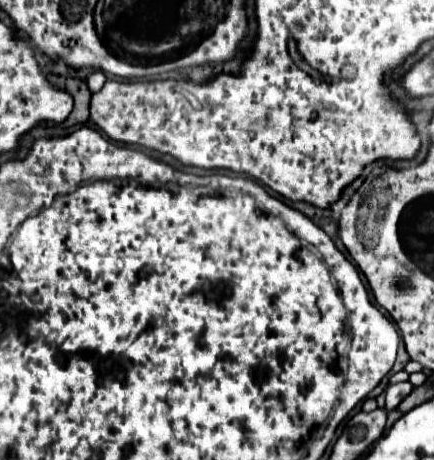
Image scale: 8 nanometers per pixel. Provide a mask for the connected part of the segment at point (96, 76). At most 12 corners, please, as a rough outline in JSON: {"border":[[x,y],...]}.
{"border":[[93,71],[87,79],[89,90],[99,91],[106,82],[102,71]]}

